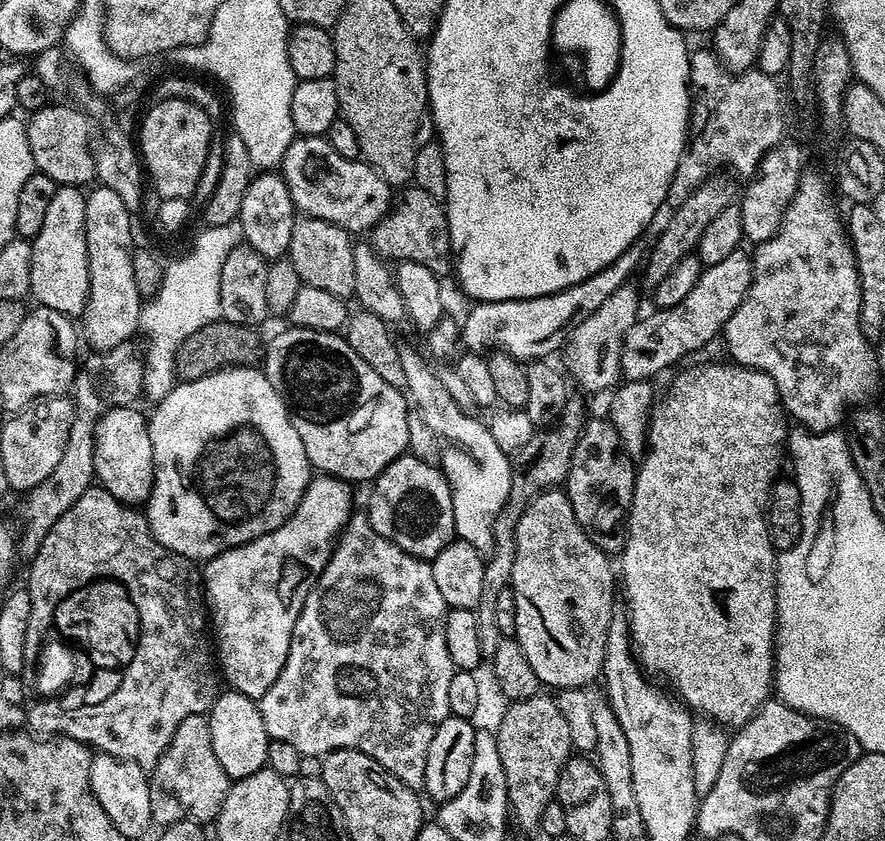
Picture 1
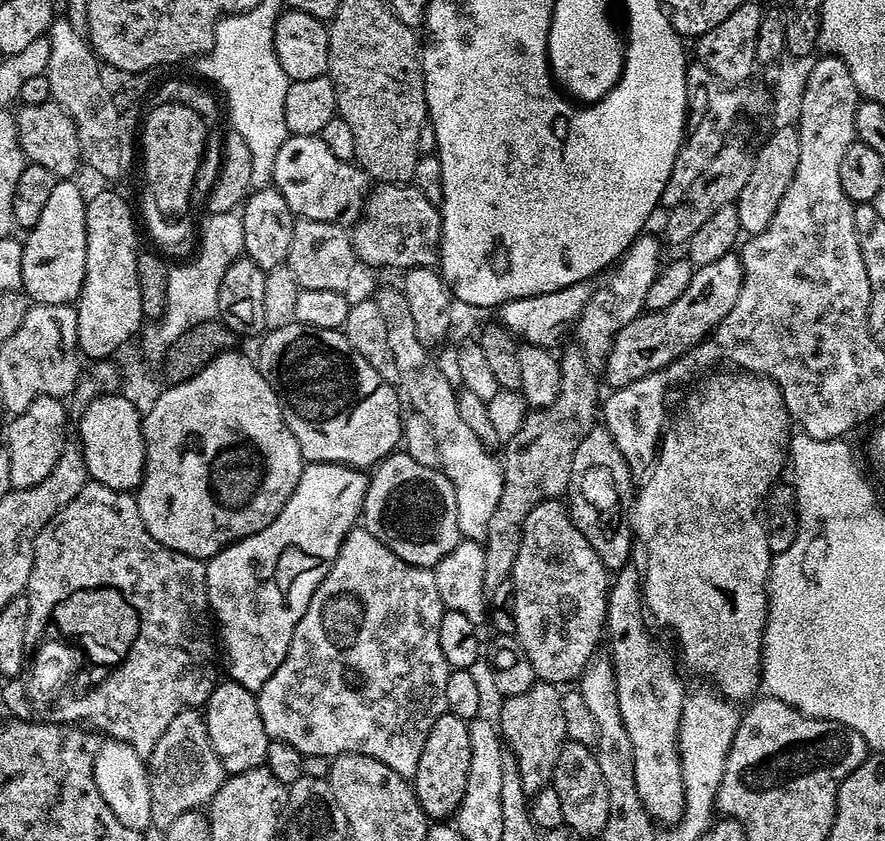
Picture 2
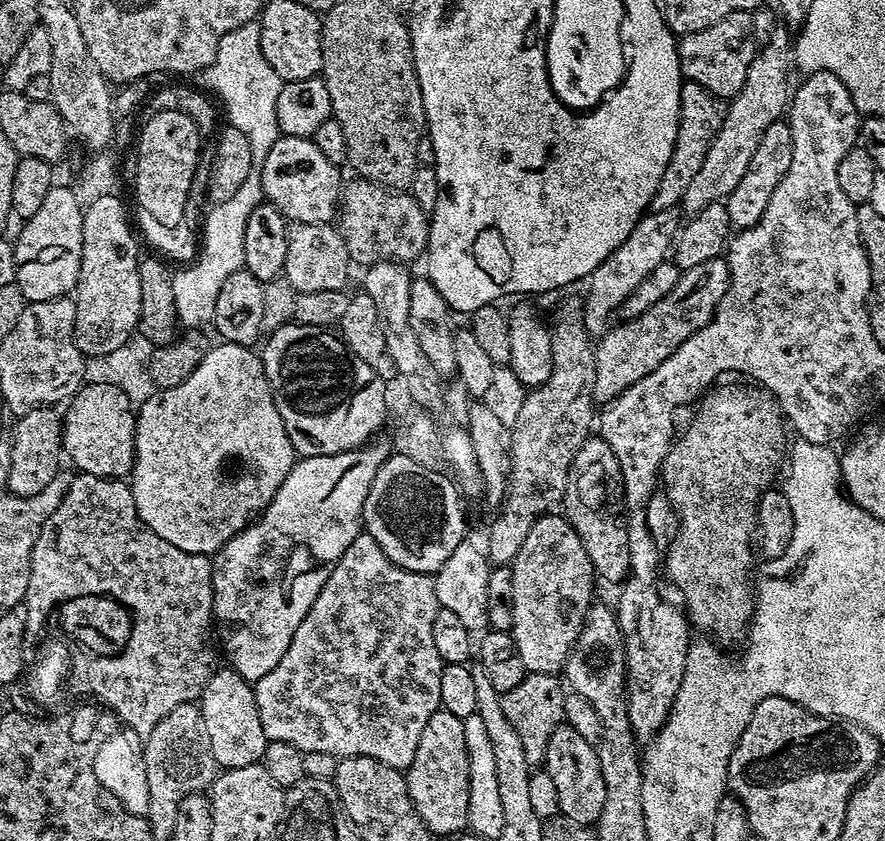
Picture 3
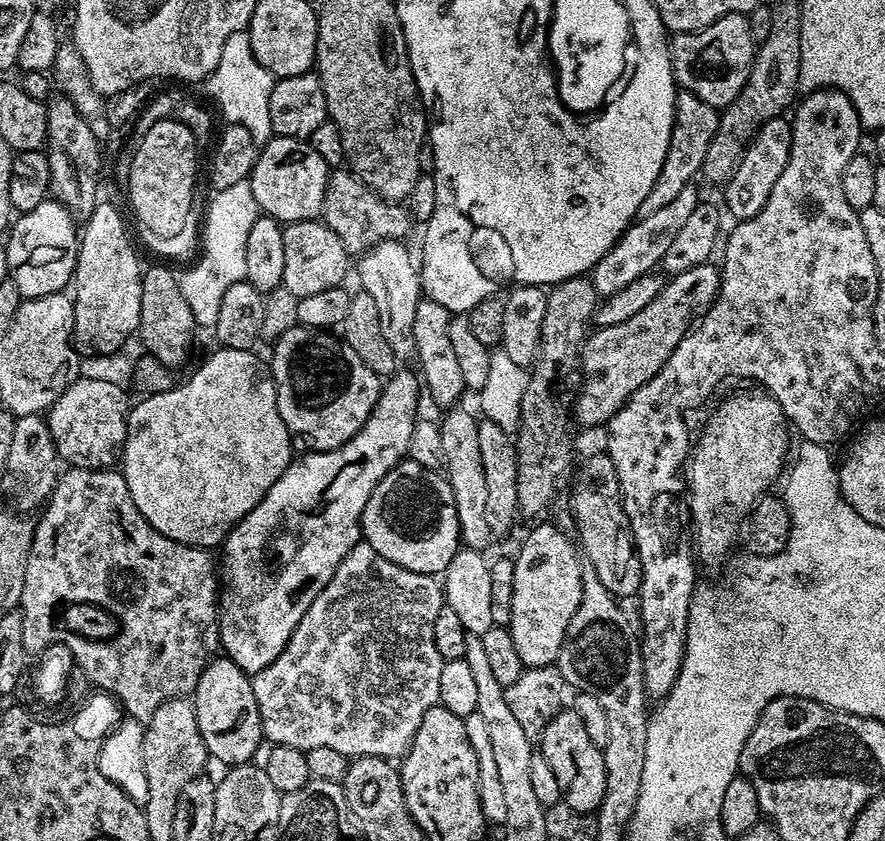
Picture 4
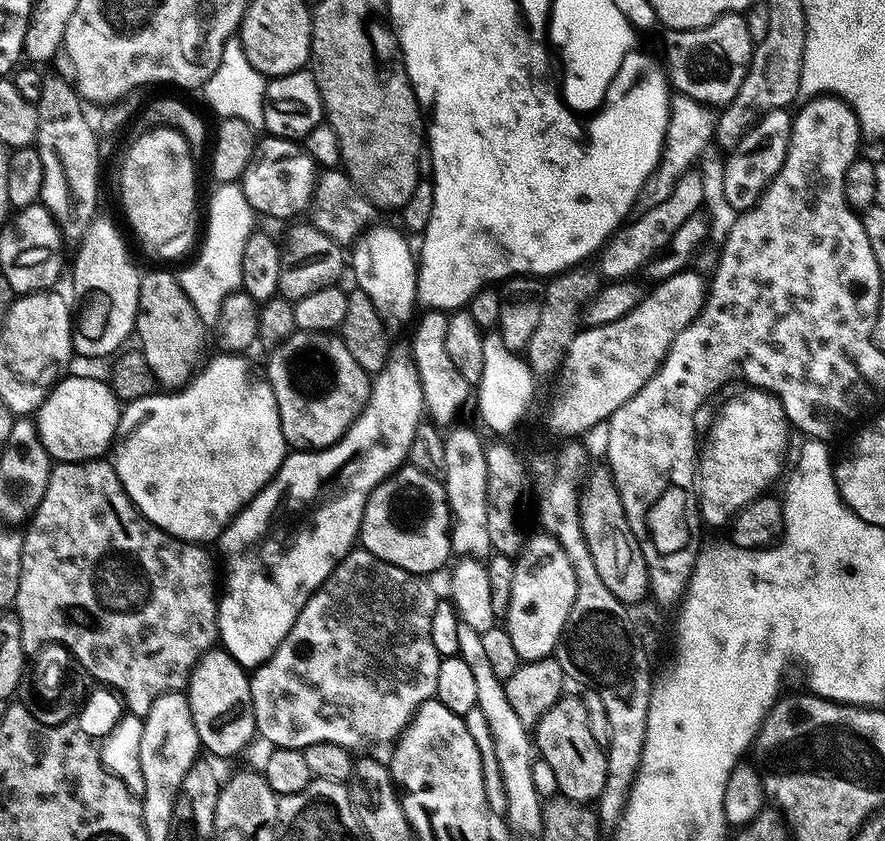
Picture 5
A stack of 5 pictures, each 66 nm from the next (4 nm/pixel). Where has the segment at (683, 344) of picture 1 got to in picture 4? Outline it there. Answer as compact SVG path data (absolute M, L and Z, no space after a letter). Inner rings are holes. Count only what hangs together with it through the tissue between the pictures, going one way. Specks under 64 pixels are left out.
M715 263L699 264L682 274L671 277L665 283L662 294L654 298L654 302L648 303L645 308L634 318L626 322L618 322L618 326L606 326L596 328L584 340L582 345L582 366L584 362L584 389L576 400L576 420L580 424L607 425L608 421L620 407L626 403L639 388L668 361L670 354L682 342L684 335L699 321L700 317L708 311L708 308L716 300L720 289L720 268Z

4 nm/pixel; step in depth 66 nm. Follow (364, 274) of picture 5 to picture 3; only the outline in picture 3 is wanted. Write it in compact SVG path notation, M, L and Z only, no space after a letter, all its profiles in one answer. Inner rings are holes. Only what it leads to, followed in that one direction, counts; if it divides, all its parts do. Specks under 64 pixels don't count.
M385 262L374 264L367 269L364 276L362 291L370 294L374 306L378 306L378 318L384 323L386 334L386 350L390 350L390 358L396 367L396 376L404 379L408 387L408 396L417 404L417 409L432 410L428 408L443 409L446 404L446 388L442 378L437 375L430 362L426 362L426 356L418 346L418 338L414 338L414 326L410 326L410 286L413 277L403 263Z

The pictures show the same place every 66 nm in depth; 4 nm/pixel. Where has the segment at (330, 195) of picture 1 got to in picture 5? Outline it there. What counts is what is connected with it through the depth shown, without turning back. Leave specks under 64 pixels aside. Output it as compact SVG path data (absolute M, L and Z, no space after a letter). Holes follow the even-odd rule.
M261 135L256 149L238 183L250 202L253 213L273 216L276 220L291 221L300 211L307 209L312 200L318 169L304 149L303 143L284 140L281 136Z

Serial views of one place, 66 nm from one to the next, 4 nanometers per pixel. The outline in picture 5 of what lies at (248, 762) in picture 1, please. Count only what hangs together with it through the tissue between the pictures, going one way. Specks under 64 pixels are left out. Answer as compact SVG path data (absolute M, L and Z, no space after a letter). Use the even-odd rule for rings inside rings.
M216 646L204 653L200 661L192 668L188 679L186 695L190 702L190 710L194 718L194 730L198 730L198 738L204 752L212 752L216 756L233 758L242 748L257 735L254 706L252 705L252 682L249 673L223 647Z

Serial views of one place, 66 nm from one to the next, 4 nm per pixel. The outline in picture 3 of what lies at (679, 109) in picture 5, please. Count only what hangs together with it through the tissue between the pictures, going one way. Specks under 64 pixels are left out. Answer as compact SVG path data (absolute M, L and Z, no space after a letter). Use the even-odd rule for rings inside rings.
M681 83L680 125L676 131L670 162L666 162L666 170L662 170L662 182L658 182L658 190L654 190L651 211L670 210L683 201L686 186L690 186L690 178L698 174L698 166L702 166L702 158L706 158L706 150L710 150L710 142L718 134L722 121L724 121L724 108L717 97L710 95L697 84Z

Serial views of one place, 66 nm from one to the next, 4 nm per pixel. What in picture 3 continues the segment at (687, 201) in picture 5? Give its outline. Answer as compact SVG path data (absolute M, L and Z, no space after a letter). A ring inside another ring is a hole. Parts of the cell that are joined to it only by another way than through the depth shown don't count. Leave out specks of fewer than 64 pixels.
M671 208L670 210L662 210L661 212L649 211L647 214L641 216L639 222L634 226L634 230L630 230L626 242L619 244L593 270L592 275L587 277L586 285L588 284L588 293L584 292L582 297L584 301L585 328L592 338L599 338L608 331L614 317L620 311L622 302L626 302L626 298L630 298L630 294L634 294L634 290L638 290L638 282L642 282L642 278L646 278L646 274L650 274L650 270L654 270L654 266L658 266L663 260L669 259L677 235L682 227L681 217L676 217L677 214L677 209Z

